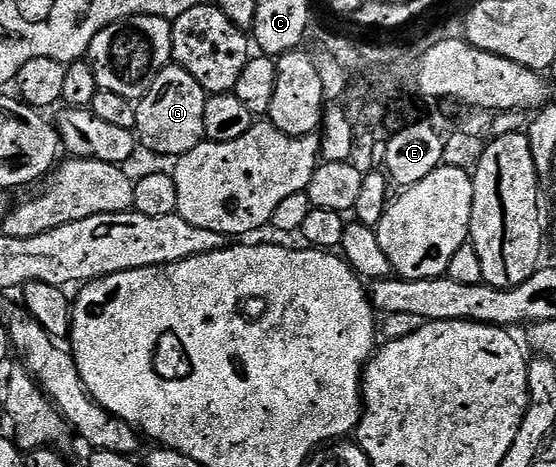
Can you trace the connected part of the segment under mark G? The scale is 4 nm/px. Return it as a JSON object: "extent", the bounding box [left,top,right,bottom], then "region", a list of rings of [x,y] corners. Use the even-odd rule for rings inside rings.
{"extent":[136,63,206,159],"region":[[[175,63],[166,65],[151,83],[145,96],[136,102],[137,139],[142,150],[150,149],[161,157],[176,159],[201,144],[203,127],[203,107],[206,99],[205,88],[186,69]]]}

